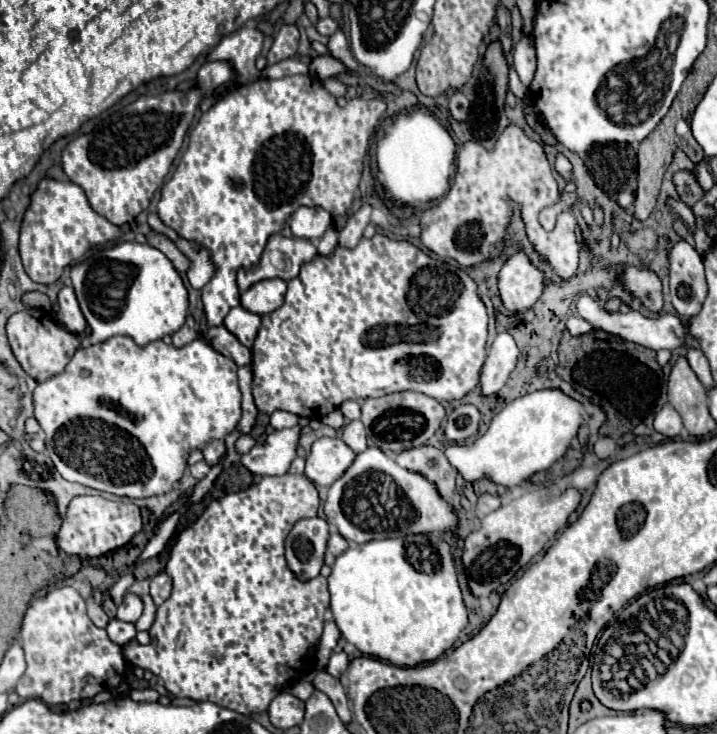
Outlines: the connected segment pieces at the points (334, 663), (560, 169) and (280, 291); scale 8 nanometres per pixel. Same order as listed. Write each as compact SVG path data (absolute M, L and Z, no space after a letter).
M338 652L338 654L332 654L330 656L330 662L328 662L328 672L334 676L334 678L342 678L342 674L346 672L348 668L348 656L346 652Z
M556 154L556 162L554 162L556 172L564 178L564 180L572 180L572 164L564 154Z
M282 278L260 280L240 296L240 304L254 314L268 314L284 304L286 282Z

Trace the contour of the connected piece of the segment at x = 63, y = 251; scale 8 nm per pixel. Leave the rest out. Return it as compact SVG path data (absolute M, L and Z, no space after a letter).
M42 178L30 196L30 206L26 208L20 226L20 256L26 274L34 282L54 284L60 280L68 264L84 256L90 248L118 240L120 236L120 226L96 214L80 186L54 178Z

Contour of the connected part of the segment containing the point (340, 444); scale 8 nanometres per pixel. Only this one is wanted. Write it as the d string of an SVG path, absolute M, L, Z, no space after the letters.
M318 438L306 458L306 476L314 484L334 484L356 460L356 452L340 438Z

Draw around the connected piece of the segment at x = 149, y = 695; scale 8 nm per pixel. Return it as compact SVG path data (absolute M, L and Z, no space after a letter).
M132 690L130 698L136 700L136 702L156 702L158 692L156 690Z

